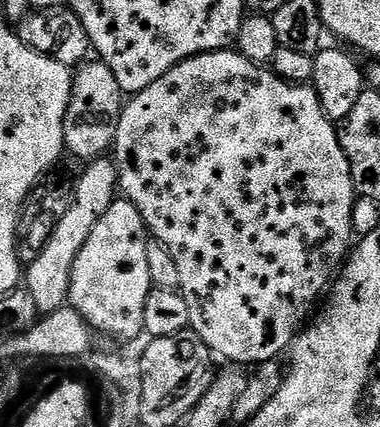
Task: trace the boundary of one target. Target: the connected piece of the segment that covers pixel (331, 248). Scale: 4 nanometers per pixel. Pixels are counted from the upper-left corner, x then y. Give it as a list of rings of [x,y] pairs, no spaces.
[[[235,50],[205,52],[202,56],[193,56],[182,64],[176,64],[167,70],[167,74],[163,74],[163,78],[147,86],[147,90],[136,93],[130,100],[133,101],[130,104],[128,101],[123,108],[125,145],[121,148],[120,160],[122,165],[129,165],[123,168],[119,188],[124,199],[130,200],[135,210],[139,210],[150,237],[162,244],[171,258],[175,258],[181,283],[179,291],[187,302],[192,335],[199,337],[214,357],[222,356],[225,362],[233,366],[260,366],[269,360],[277,360],[280,352],[282,355],[288,349],[310,319],[314,311],[313,303],[322,299],[335,273],[350,255],[355,240],[351,226],[351,210],[355,199],[353,175],[334,121],[327,118],[312,86],[291,84],[268,67],[243,58]]]

